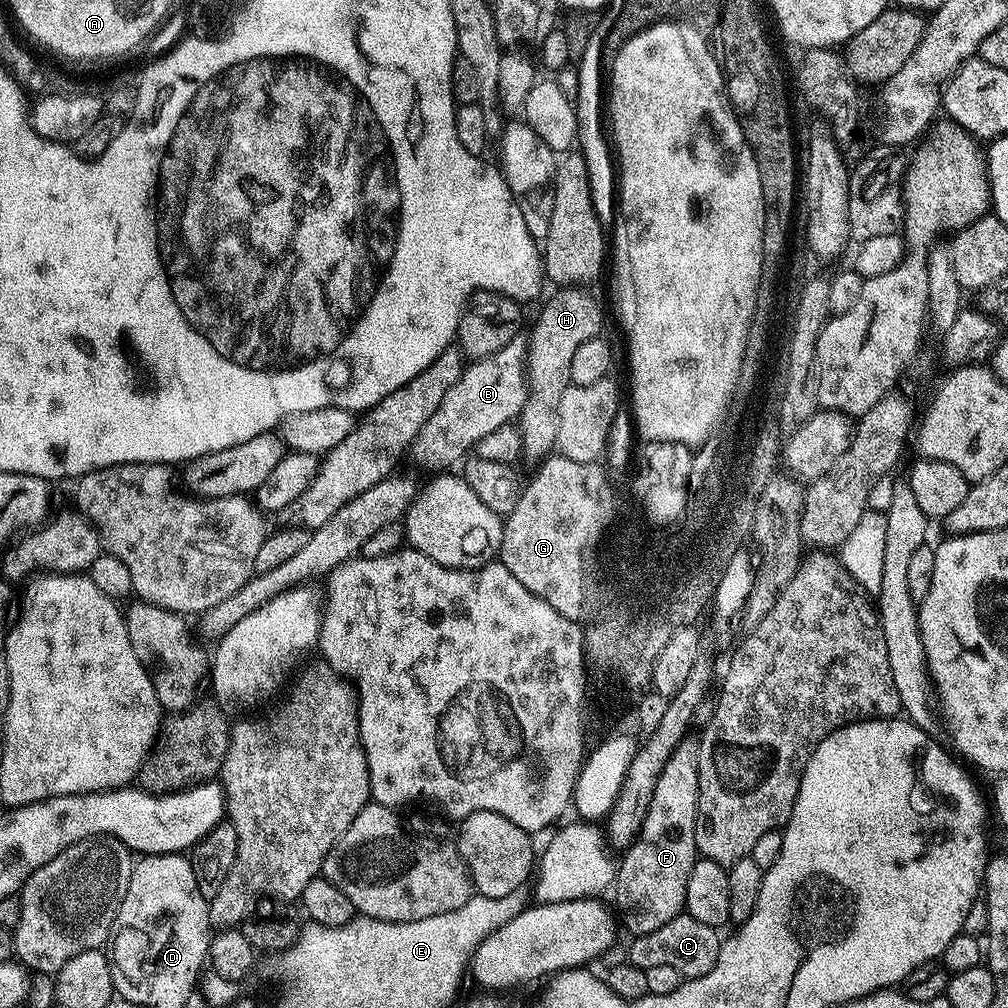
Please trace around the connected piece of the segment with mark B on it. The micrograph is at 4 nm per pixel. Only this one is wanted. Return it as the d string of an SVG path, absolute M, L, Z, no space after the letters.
M518 335L502 346L498 354L471 361L465 367L458 382L446 390L446 398L442 398L438 410L430 414L430 422L418 430L410 449L410 460L412 456L418 467L429 468L432 474L451 469L448 468L451 464L459 465L486 434L519 417L527 396L526 340L523 335Z

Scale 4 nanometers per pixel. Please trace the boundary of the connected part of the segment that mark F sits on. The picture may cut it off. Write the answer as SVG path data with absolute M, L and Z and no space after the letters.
M695 735L685 736L684 741L670 754L670 762L662 766L662 774L658 774L658 786L654 786L654 798L650 798L650 806L646 818L640 827L635 841L618 860L615 869L614 891L616 904L620 907L619 919L632 931L633 937L650 934L658 930L658 926L666 926L670 918L681 915L685 911L686 882L690 882L690 870L696 865L696 807L698 806L698 750L699 739Z

